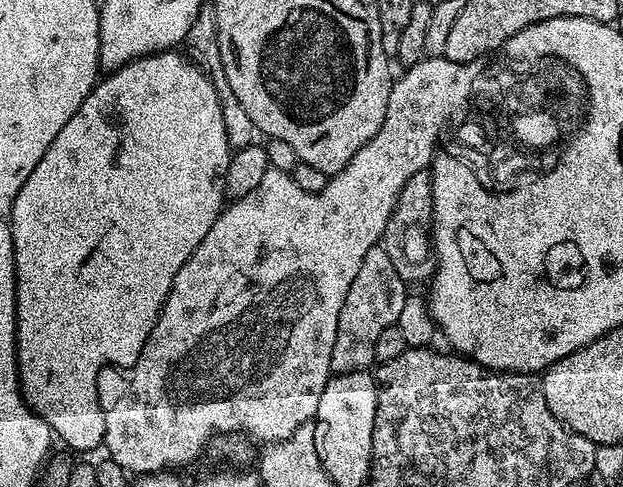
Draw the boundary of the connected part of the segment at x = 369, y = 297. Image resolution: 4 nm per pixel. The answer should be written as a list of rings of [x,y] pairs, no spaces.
[[[381,244],[374,245],[372,251],[364,255],[364,263],[360,263],[360,271],[356,271],[356,279],[352,279],[348,287],[344,307],[340,307],[336,347],[332,347],[331,374],[369,370],[375,364],[376,338],[382,334],[384,327],[398,324],[400,313],[407,303],[406,289],[408,283],[400,279],[392,259],[388,259],[388,251],[384,251]]]

